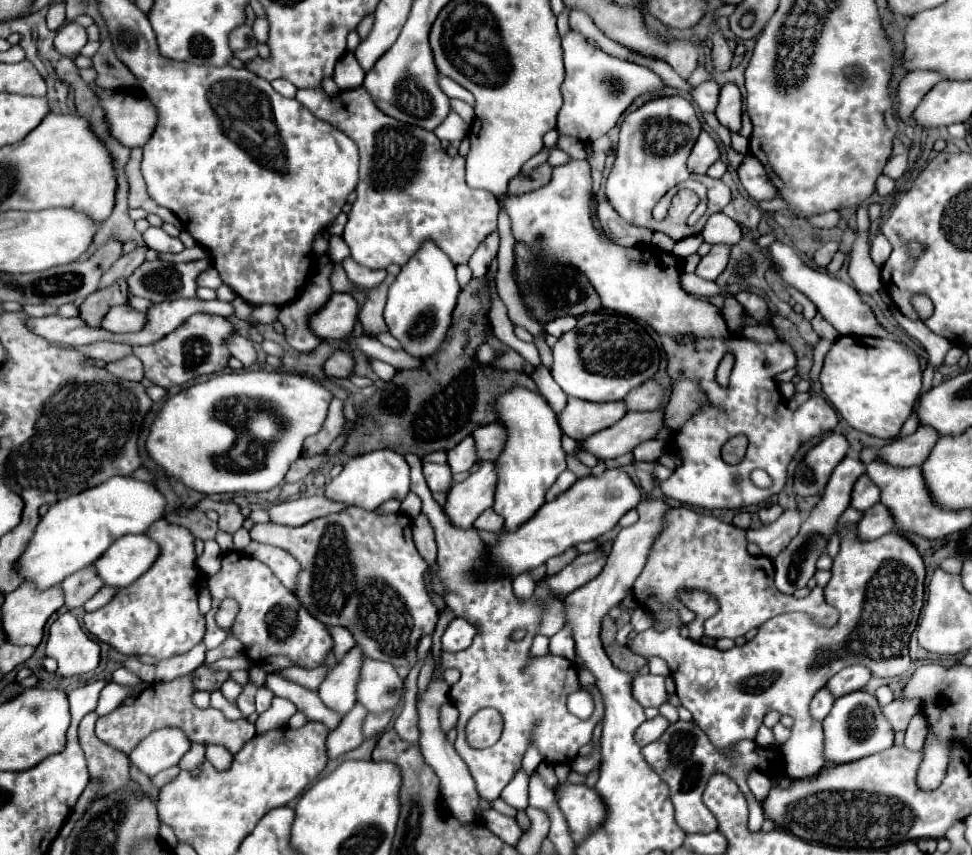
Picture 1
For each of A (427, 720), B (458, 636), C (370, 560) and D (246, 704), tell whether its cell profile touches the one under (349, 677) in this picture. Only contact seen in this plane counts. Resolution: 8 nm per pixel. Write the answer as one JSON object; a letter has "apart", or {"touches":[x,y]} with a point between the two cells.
{"A":"apart","B":"apart","C":{"touches":[361,649]},"D":"apart"}

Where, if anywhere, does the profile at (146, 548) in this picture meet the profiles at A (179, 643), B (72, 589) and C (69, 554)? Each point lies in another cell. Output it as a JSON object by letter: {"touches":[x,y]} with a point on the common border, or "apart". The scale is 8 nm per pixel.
{"A":{"touches":[152,564]},"B":{"touches":[99,574]},"C":{"touches":[115,541]}}

